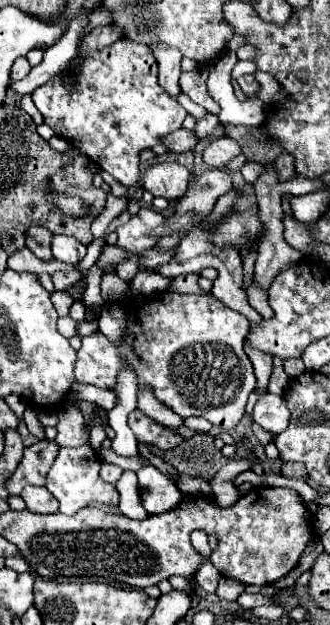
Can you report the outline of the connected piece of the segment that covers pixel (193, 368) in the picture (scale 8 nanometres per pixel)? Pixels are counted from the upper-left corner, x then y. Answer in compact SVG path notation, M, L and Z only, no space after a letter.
M166 293L166 301L132 299L128 329L122 345L112 345L102 333L82 337L76 361L76 381L112 389L122 365L130 365L140 385L152 387L156 397L180 417L204 417L212 425L232 429L240 423L248 395L256 387L252 363L244 353L248 319L228 309L214 295Z

